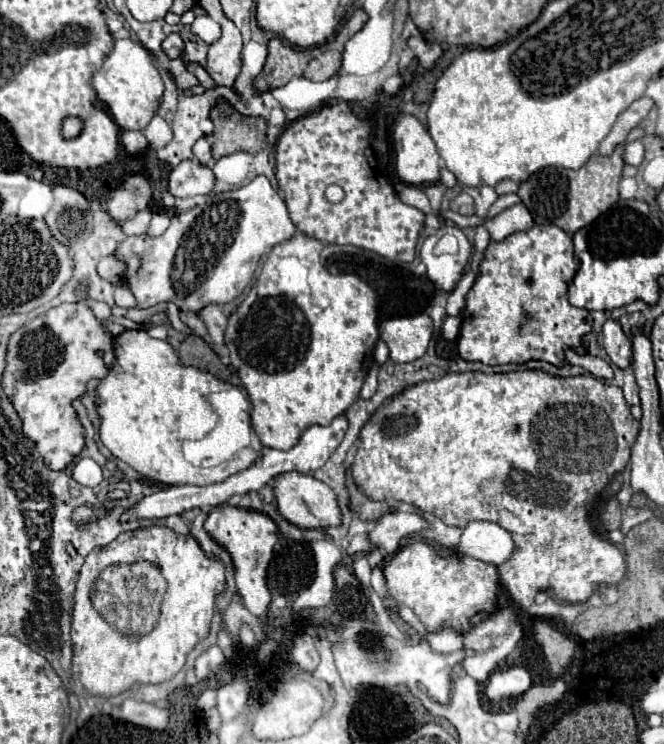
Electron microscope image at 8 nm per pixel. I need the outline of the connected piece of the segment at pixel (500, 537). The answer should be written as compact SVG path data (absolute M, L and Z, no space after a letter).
M470 522L464 528L458 546L458 552L482 562L492 562L496 566L504 564L514 550L516 544L510 532L494 522Z

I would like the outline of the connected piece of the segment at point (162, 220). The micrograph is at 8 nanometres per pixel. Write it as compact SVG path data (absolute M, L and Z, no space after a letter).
M154 214L152 222L150 222L150 228L148 228L148 234L158 236L168 228L168 224L170 224L170 218L166 214Z

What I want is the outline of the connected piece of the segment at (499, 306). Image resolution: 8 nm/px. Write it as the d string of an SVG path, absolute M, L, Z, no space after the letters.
M556 224L532 226L522 234L512 234L502 242L490 242L476 274L472 288L466 294L466 306L462 310L462 328L458 334L458 354L468 362L482 364L526 364L530 360L544 360L556 368L566 366L566 348L586 354L584 336L592 330L592 316L588 310L574 308L568 302L568 284L578 270L574 256L572 236Z

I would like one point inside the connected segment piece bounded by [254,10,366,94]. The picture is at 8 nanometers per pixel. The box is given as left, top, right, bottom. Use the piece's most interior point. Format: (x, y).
(283, 62)

